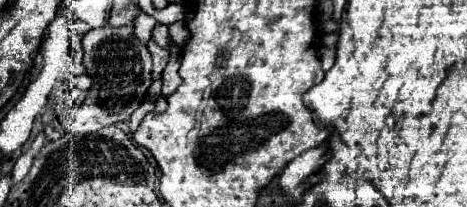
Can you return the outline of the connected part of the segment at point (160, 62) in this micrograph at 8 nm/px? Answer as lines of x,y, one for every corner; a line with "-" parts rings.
148,42
148,50
150,50
150,54
152,54
152,64
154,64
152,70
162,72
162,70
166,68
166,64
168,64
168,58
170,58
168,50
160,48
160,46
154,44
154,42

